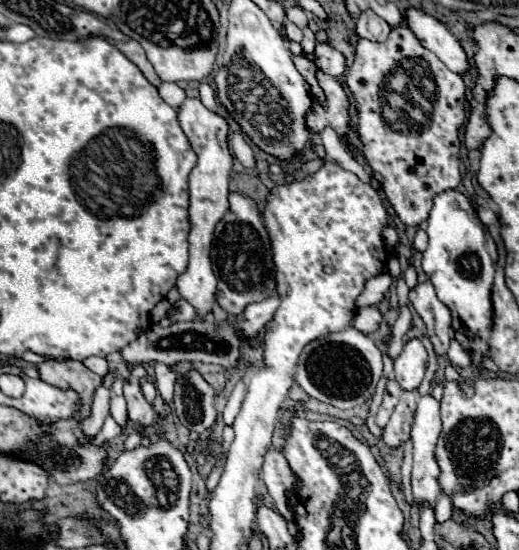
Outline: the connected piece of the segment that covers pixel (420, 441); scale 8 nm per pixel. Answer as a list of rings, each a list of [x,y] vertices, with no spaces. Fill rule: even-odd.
[[[423,394],[419,396],[413,426],[411,426],[411,440],[413,440],[413,472],[411,472],[411,486],[413,486],[413,496],[415,502],[421,506],[423,500],[431,502],[435,506],[437,496],[441,494],[439,488],[439,466],[435,462],[435,446],[437,438],[441,432],[441,418],[439,418],[439,402],[433,398],[433,394]]]

